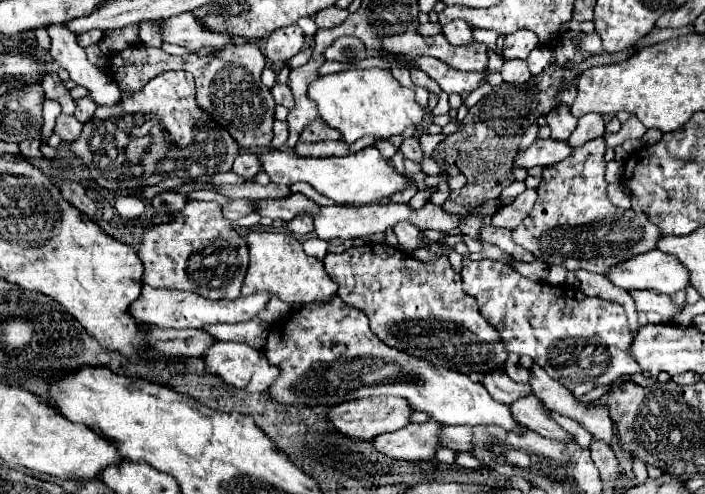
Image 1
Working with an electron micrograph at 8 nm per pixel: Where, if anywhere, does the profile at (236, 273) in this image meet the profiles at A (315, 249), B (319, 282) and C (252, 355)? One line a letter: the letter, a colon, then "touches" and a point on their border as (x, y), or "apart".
A: apart
B: touches (248, 261)
C: apart

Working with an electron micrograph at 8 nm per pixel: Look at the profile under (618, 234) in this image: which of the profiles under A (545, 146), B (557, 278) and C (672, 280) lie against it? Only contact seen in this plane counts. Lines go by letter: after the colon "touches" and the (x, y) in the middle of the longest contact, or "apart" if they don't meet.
A: touches (560, 160)
B: touches (561, 265)
C: touches (629, 259)

